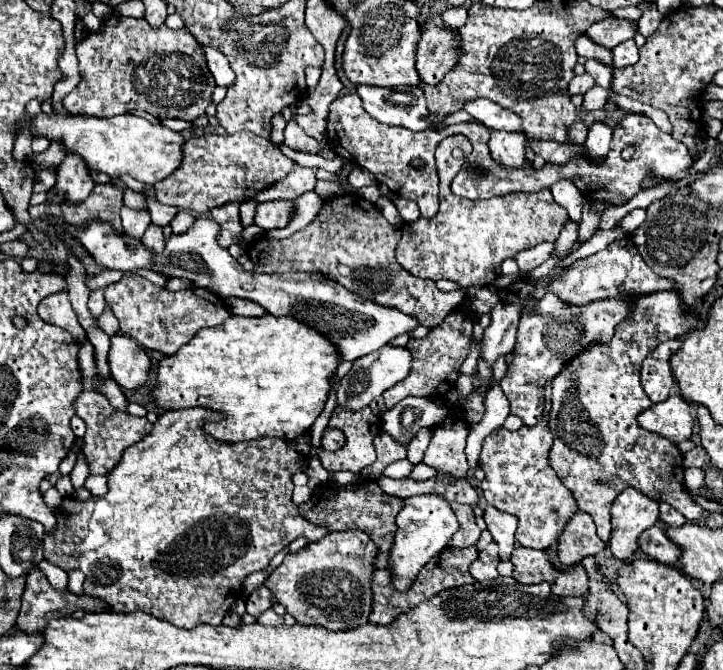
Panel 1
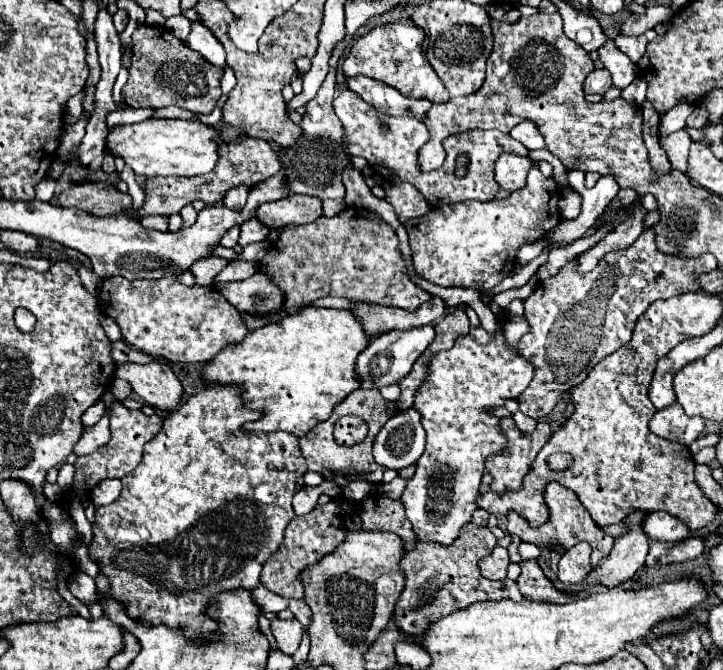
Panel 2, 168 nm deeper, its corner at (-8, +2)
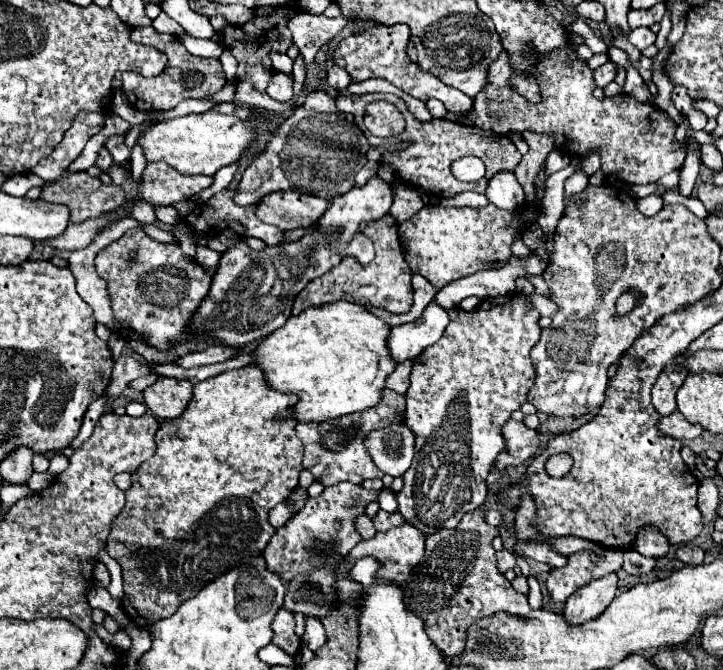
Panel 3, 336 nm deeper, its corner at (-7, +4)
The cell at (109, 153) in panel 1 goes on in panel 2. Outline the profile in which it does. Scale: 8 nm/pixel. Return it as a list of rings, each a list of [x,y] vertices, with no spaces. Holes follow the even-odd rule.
[[[150,118],[138,124],[126,124],[126,126],[114,126],[108,128],[108,136],[106,136],[106,152],[114,158],[122,158],[136,174],[152,178],[152,176],[198,176],[198,174],[206,174],[214,168],[216,160],[218,160],[218,144],[220,144],[220,136],[214,128],[194,120],[164,120],[164,118]]]

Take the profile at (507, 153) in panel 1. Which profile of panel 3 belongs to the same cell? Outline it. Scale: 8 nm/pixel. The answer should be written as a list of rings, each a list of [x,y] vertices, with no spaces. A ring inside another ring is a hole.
[[[499,172],[489,180],[487,200],[503,210],[517,210],[525,204],[525,194],[513,172]]]

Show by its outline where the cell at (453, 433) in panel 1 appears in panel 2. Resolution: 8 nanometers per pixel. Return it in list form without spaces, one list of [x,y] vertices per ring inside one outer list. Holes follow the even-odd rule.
[[[498,316],[496,336],[490,336],[482,326],[470,328],[464,338],[456,340],[456,346],[452,350],[436,354],[436,358],[432,358],[430,362],[428,382],[424,382],[424,386],[416,394],[416,402],[412,408],[422,414],[422,426],[426,428],[428,436],[426,452],[416,462],[416,474],[408,482],[400,500],[406,508],[406,518],[412,522],[412,530],[420,542],[448,546],[458,538],[460,528],[470,522],[472,512],[478,508],[476,494],[480,490],[480,478],[484,474],[484,460],[488,454],[500,452],[506,444],[506,438],[498,428],[498,418],[488,414],[488,410],[494,406],[502,406],[506,398],[518,398],[532,380],[532,364],[520,358],[516,350],[506,348],[502,336],[502,322],[504,316]]]

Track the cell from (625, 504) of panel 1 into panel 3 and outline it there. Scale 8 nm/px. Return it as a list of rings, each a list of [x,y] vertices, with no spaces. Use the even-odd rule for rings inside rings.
[[[615,574],[593,580],[591,584],[579,588],[579,592],[575,592],[575,596],[571,596],[565,602],[565,608],[563,608],[565,622],[569,626],[579,626],[589,620],[595,620],[611,604],[611,600],[615,598],[615,590],[617,590]]]

